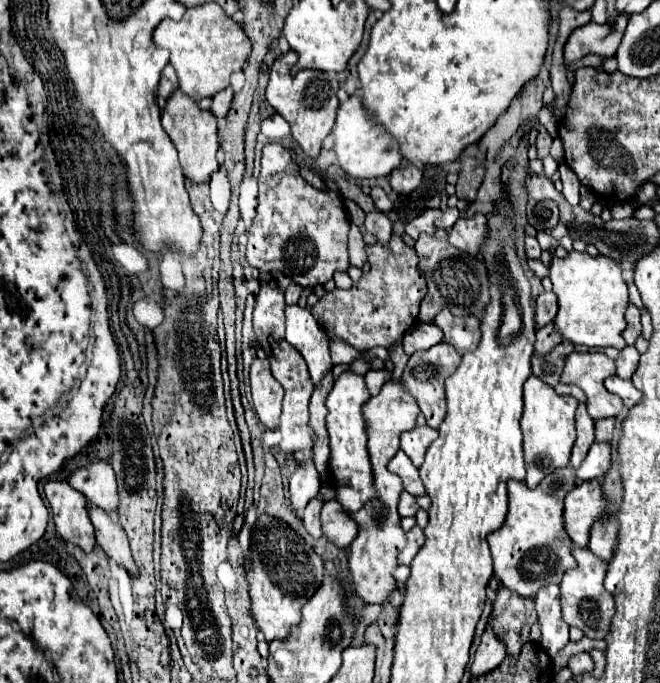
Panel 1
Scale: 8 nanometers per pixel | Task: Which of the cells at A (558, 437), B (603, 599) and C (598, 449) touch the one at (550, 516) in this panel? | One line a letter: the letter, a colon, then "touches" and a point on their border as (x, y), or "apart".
A: touches (544, 478)
B: touches (574, 559)
C: touches (575, 477)

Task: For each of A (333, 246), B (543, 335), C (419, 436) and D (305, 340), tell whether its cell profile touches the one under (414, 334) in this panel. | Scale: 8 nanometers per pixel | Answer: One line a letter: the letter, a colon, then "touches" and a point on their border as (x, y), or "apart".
A: apart
B: apart
C: apart
D: apart

